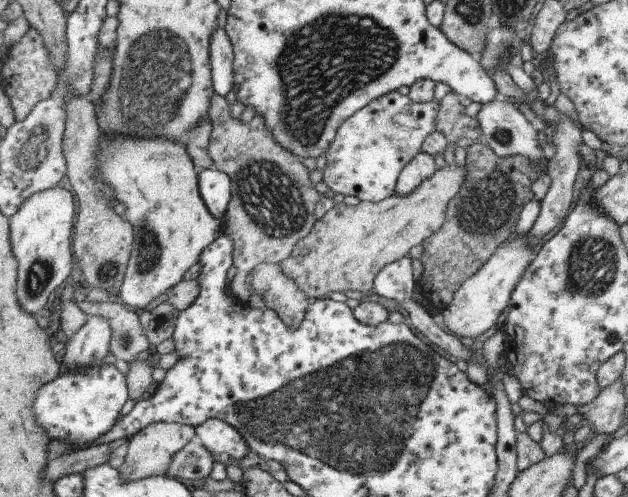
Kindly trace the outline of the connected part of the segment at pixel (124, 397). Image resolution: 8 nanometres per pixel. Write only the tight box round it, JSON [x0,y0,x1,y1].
[36,361,130,445]

